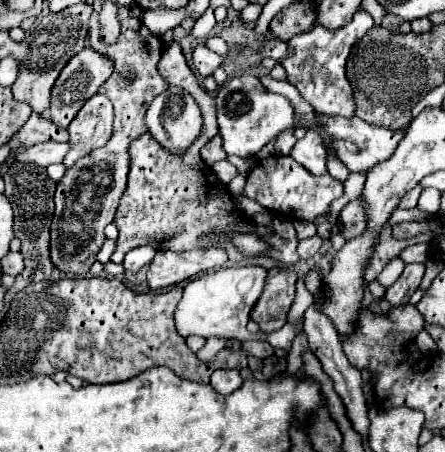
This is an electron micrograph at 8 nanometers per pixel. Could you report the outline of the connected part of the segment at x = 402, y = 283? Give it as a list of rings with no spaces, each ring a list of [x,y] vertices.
[[[406,264],[402,276],[392,286],[386,288],[384,298],[392,306],[400,306],[400,304],[404,306],[404,304],[408,304],[408,298],[418,290],[418,286],[422,282],[424,270],[426,270],[424,264]]]

